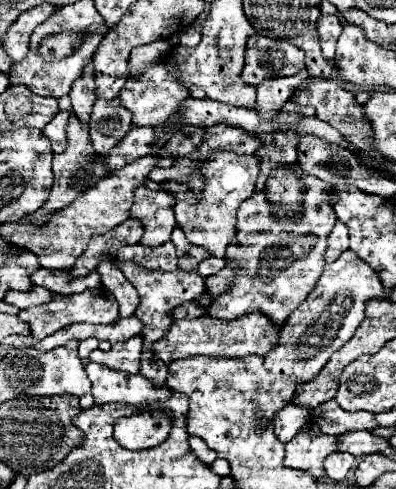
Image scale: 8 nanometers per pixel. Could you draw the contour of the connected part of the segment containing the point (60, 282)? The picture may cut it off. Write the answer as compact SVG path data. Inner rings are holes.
M37 269L33 273L35 285L41 285L45 289L51 289L53 293L67 295L67 293L79 293L83 289L99 289L101 287L101 275L99 271L91 271L85 277L73 277L69 271L51 271L51 269Z

